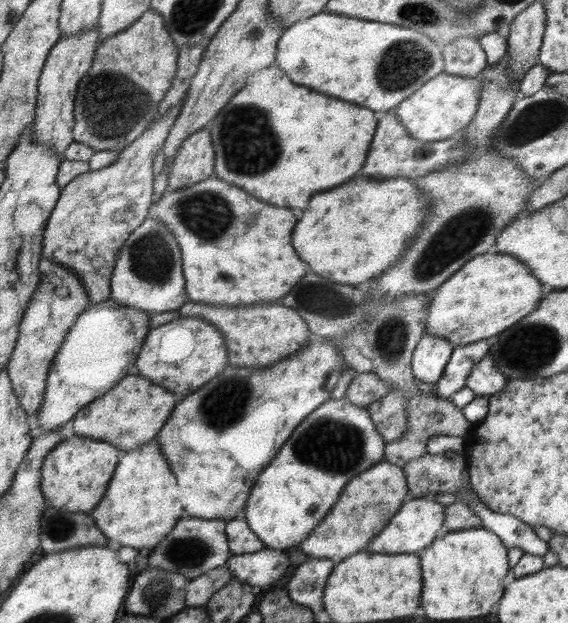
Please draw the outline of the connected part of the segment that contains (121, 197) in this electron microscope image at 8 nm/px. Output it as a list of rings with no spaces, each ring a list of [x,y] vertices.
[[[184,100],[169,109],[169,112],[157,120],[151,128],[144,131],[135,142],[127,146],[119,156],[117,162],[104,167],[99,171],[89,171],[71,181],[63,188],[63,194],[59,198],[51,217],[48,227],[45,229],[43,239],[42,257],[53,258],[55,262],[71,268],[79,274],[83,280],[93,304],[101,303],[112,298],[112,275],[116,269],[117,260],[120,257],[122,247],[131,237],[131,234],[148,218],[155,195],[155,179],[153,175],[153,163],[155,157],[163,151],[165,143],[173,125],[179,119],[179,113],[183,108]]]

